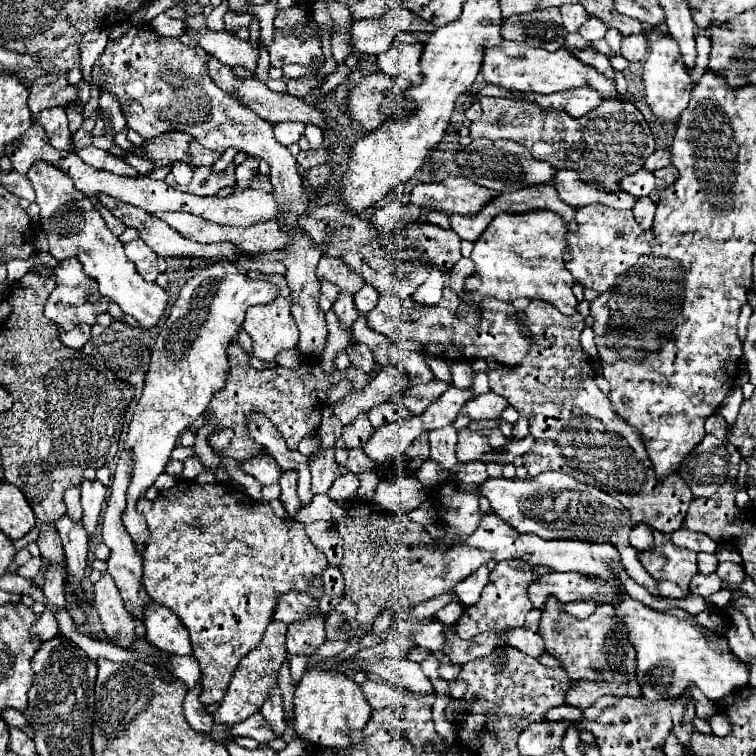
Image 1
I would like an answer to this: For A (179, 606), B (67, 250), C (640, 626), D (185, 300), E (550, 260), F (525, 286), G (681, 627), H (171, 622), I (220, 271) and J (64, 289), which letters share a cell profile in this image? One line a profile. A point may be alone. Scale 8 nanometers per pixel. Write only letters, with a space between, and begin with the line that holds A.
A
B
C G
D I
E F
H
J

